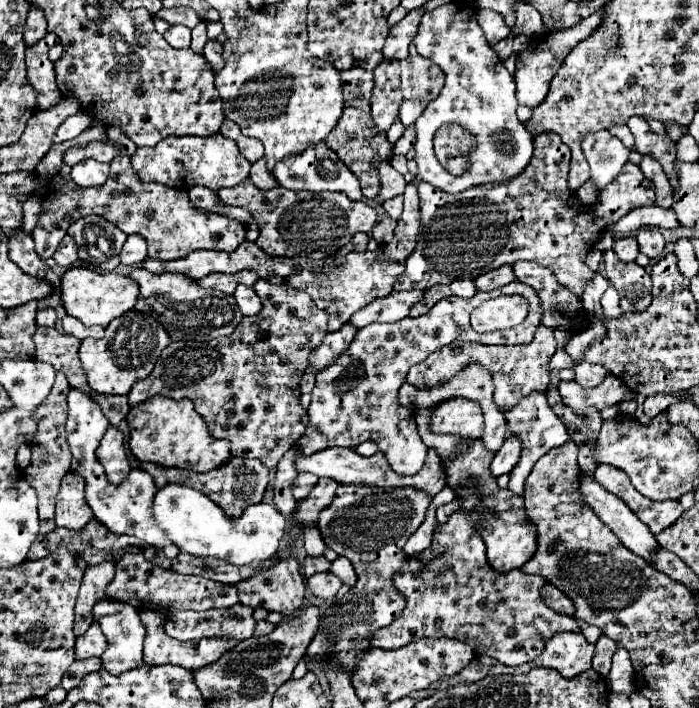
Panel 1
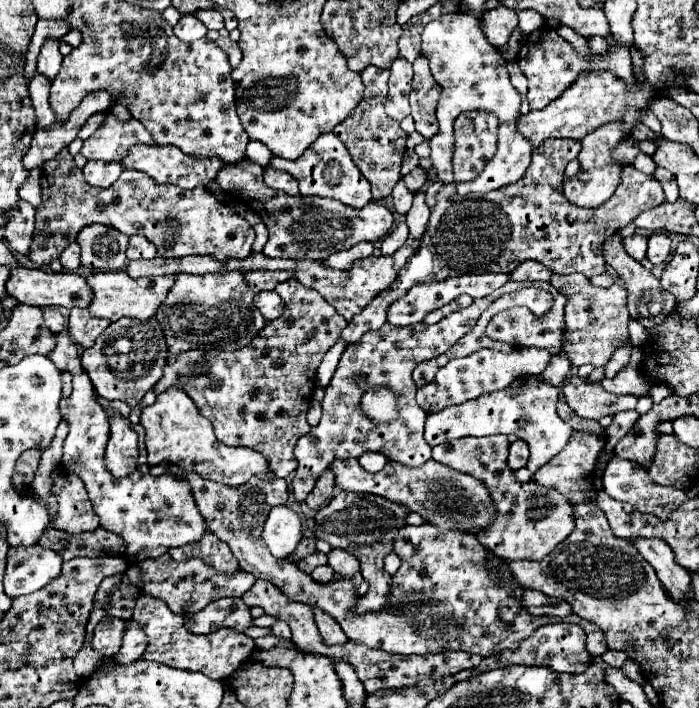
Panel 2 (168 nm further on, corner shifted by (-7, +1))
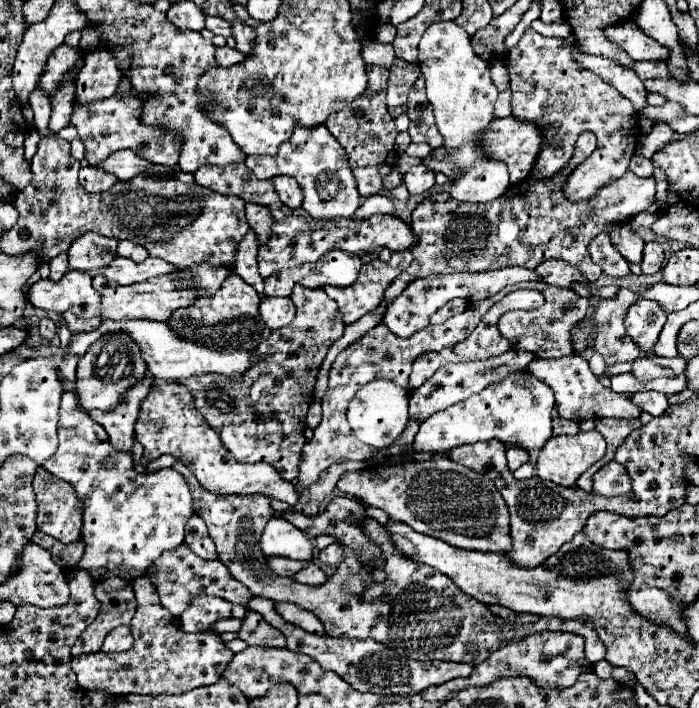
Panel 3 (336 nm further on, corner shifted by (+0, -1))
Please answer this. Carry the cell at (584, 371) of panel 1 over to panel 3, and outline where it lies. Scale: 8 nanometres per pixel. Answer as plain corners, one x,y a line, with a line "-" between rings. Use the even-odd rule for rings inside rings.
633,392
627,398
637,404
641,410
649,412
651,416
661,416
667,410
667,396
661,392

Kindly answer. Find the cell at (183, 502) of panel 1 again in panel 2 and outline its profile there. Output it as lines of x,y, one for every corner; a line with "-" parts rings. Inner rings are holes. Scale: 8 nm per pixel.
276,506
272,508
262,538
266,546
270,548
272,556
276,558
286,558
296,552
300,540
304,538
302,534
302,522
294,510
288,506

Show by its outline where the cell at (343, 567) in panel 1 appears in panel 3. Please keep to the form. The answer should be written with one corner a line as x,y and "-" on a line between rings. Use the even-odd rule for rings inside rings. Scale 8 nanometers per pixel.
333,542
333,544
327,546
325,550
321,550
319,556
317,556
317,560
319,560
323,566
329,566
329,568
339,566
339,562
341,562
343,558
345,558
345,550
343,550
343,546
337,544
337,542

